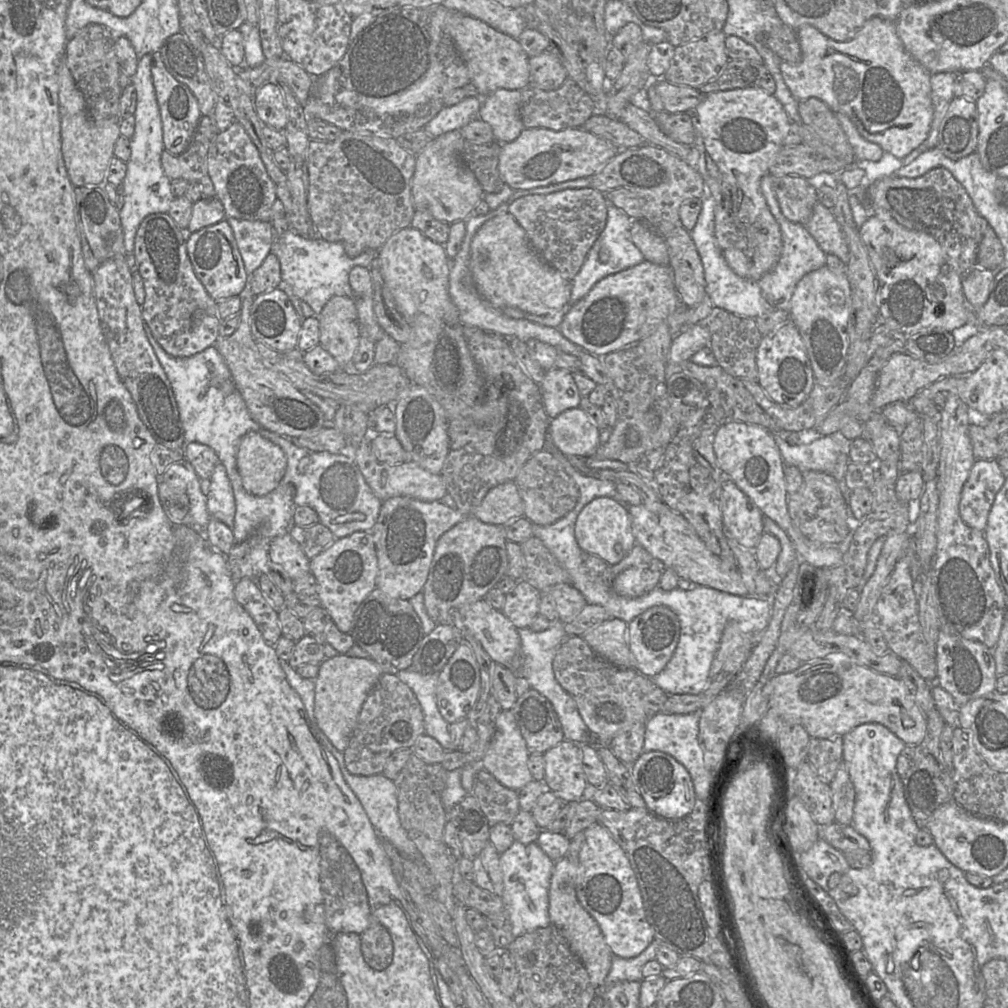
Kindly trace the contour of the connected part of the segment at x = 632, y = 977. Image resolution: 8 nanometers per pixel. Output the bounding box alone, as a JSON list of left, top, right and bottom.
[603,940,659,989]

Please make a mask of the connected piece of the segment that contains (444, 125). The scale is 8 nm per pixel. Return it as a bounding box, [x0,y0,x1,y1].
[423,96,481,137]

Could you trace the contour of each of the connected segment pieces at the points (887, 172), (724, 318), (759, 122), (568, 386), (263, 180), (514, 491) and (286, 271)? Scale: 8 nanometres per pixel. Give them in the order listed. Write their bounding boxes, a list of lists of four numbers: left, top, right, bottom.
[[850,151,905,204],[699,307,763,381],[689,87,791,281],[540,367,582,419],[207,121,283,222],[472,481,524,526],[271,231,377,315]]

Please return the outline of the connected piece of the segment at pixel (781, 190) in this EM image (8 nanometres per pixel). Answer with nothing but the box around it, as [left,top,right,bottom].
[771,175,817,224]

